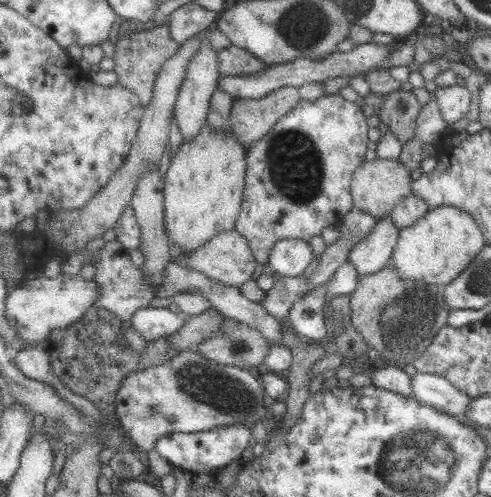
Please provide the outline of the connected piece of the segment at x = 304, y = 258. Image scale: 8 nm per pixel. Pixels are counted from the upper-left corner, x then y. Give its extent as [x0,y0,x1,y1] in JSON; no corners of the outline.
[267,239,313,277]

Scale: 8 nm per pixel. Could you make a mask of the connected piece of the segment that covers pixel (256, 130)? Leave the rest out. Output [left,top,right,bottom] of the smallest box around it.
[230,86,300,149]

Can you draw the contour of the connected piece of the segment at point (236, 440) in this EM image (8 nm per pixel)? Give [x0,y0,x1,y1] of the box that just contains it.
[154,424,250,475]

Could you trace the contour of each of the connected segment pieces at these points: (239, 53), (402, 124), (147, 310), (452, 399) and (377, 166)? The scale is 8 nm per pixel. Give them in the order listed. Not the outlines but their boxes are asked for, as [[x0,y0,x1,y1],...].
[[217,44,272,77],[374,88,421,144],[130,306,188,345],[411,371,473,417],[351,159,413,218]]

